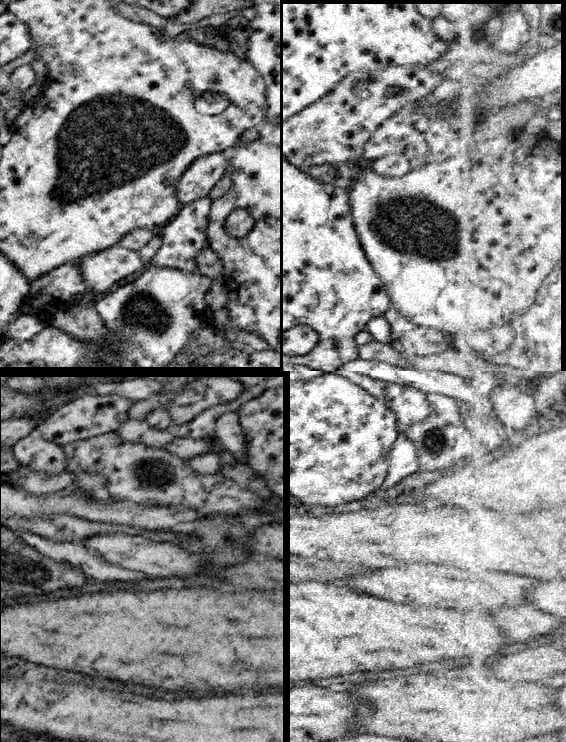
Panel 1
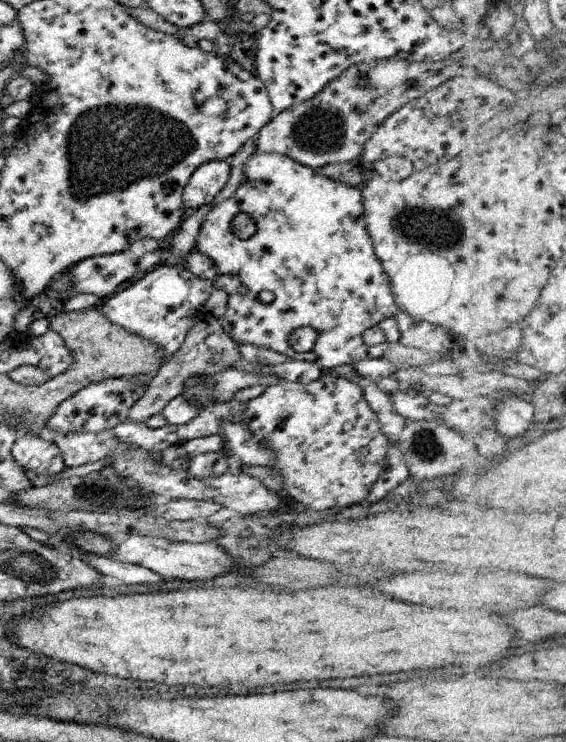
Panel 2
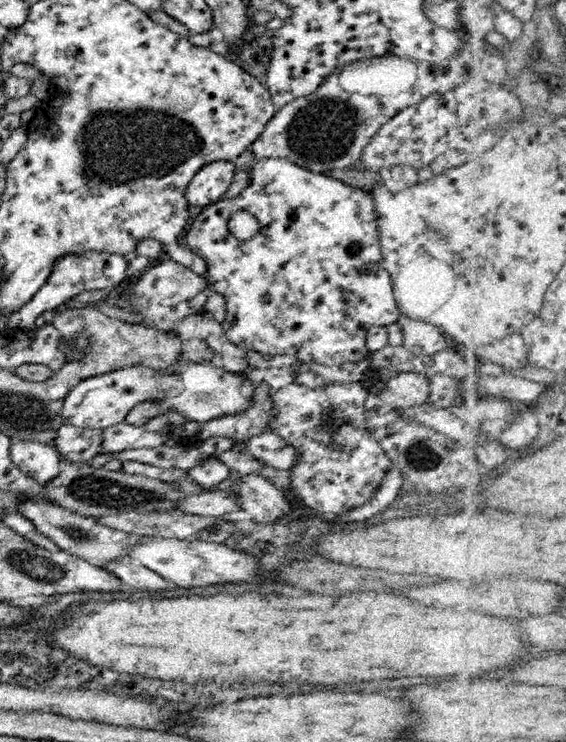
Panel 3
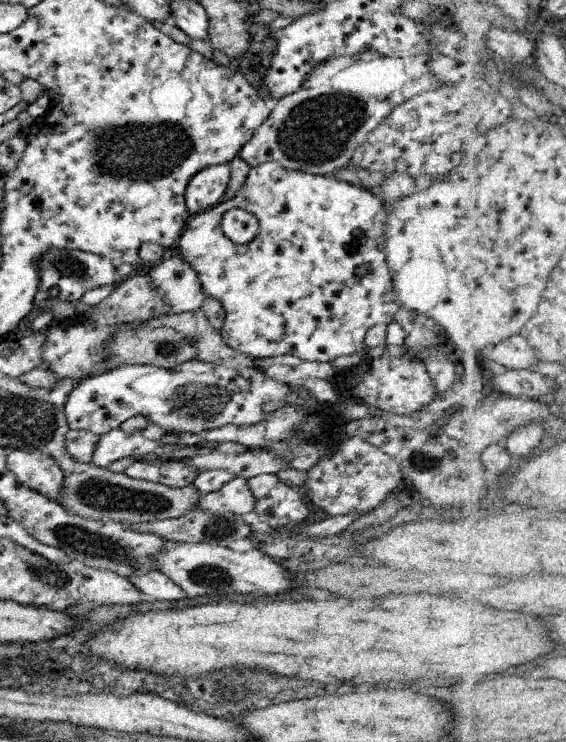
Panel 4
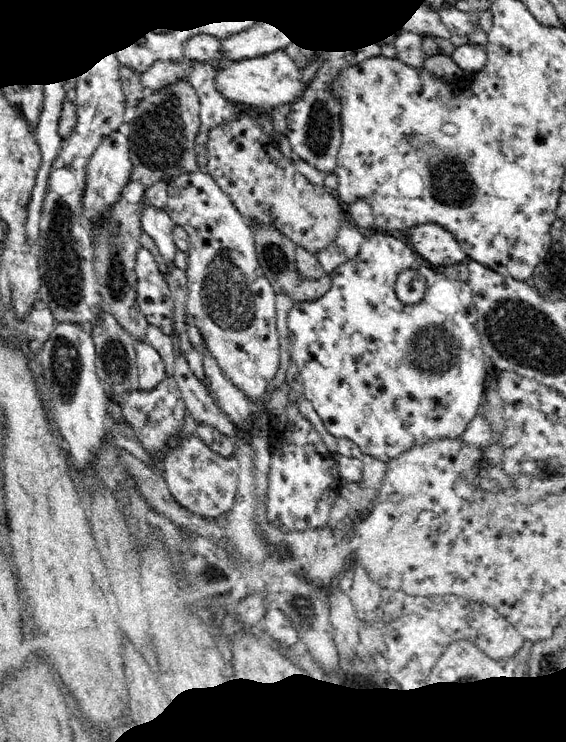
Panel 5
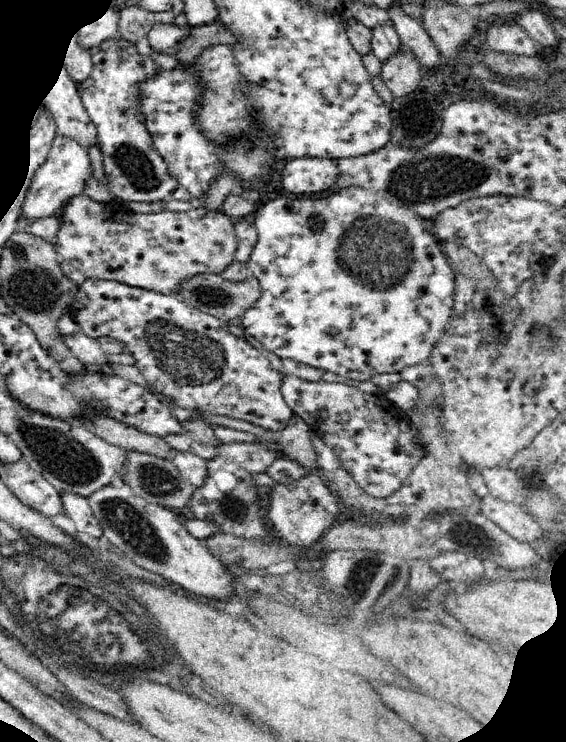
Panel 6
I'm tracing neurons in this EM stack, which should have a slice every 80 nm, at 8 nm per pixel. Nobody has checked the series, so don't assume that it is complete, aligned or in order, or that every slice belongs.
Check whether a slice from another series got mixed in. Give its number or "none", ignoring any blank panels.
none

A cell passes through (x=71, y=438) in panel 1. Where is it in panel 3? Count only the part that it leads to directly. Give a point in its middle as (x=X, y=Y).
(x=200, y=392)

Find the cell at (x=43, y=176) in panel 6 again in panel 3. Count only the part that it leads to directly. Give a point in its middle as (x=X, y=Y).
(x=136, y=111)

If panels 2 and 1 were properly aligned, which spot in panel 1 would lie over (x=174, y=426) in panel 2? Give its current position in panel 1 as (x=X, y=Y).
(x=175, y=432)

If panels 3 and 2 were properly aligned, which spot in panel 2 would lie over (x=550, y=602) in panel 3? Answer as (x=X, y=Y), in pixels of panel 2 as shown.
(x=554, y=597)

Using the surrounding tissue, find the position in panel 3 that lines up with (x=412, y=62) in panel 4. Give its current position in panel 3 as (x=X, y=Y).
(x=418, y=64)

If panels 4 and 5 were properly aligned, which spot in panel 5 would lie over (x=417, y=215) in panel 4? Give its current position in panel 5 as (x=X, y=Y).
(x=471, y=454)

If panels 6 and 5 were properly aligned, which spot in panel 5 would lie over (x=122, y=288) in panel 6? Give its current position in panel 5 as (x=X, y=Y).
(x=224, y=200)

